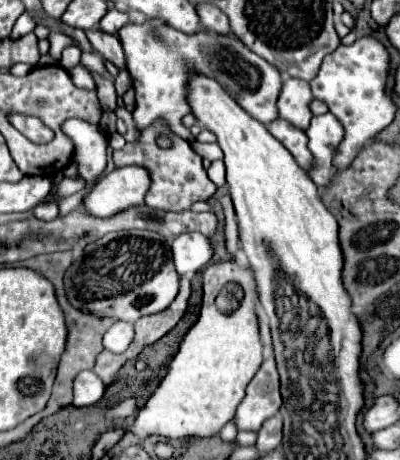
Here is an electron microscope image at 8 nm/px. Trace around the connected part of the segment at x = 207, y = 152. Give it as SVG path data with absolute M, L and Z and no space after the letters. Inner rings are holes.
M193 142L193 150L195 150L201 158L205 158L205 160L209 160L209 162L223 158L223 152L221 152L219 144L199 144L199 142Z

